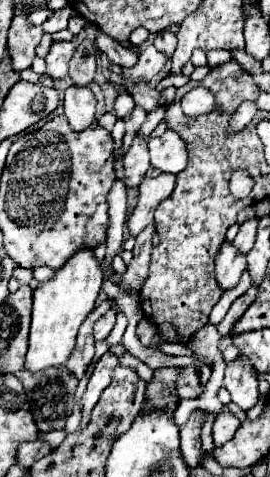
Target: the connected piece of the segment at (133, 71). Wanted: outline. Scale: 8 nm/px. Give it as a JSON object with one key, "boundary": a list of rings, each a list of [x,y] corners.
{"boundary":[[[148,45],[140,57],[138,63],[130,69],[124,69],[124,77],[126,81],[140,81],[140,79],[152,79],[168,61],[170,57],[166,57],[162,51],[158,51],[154,45]]]}

